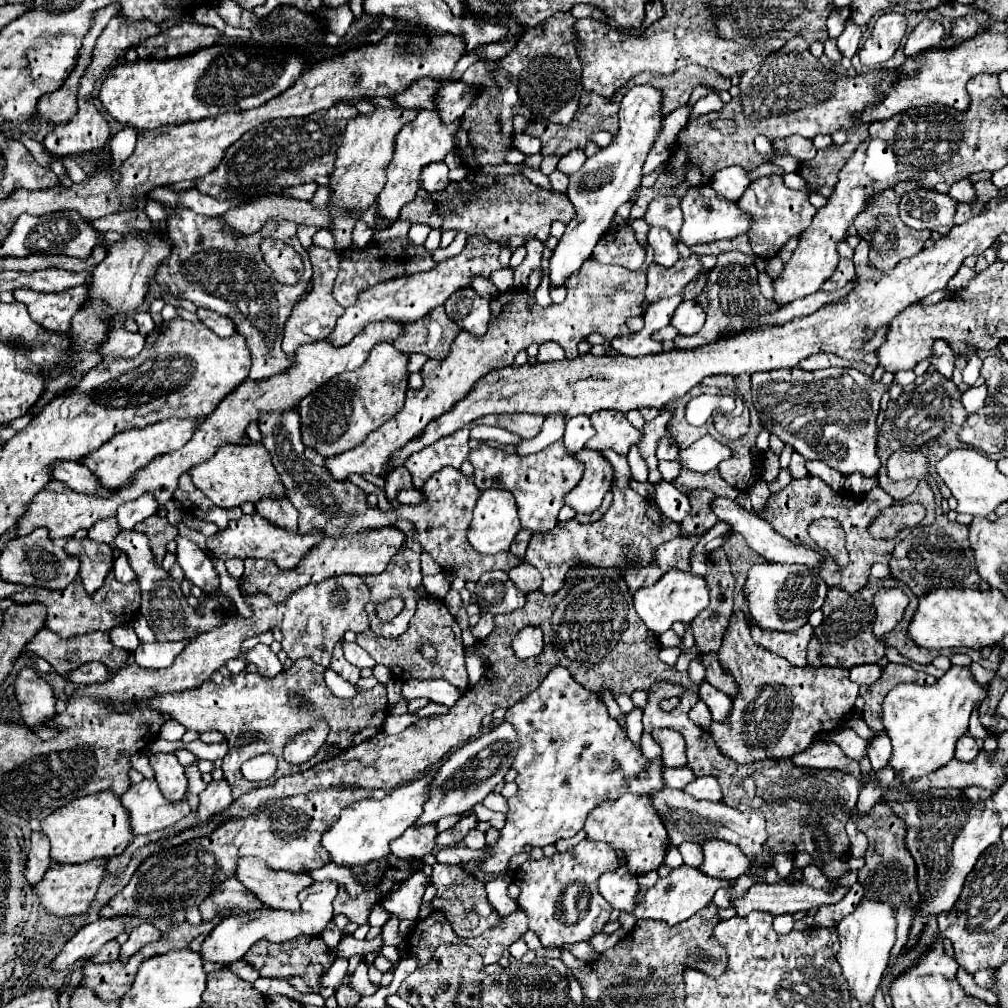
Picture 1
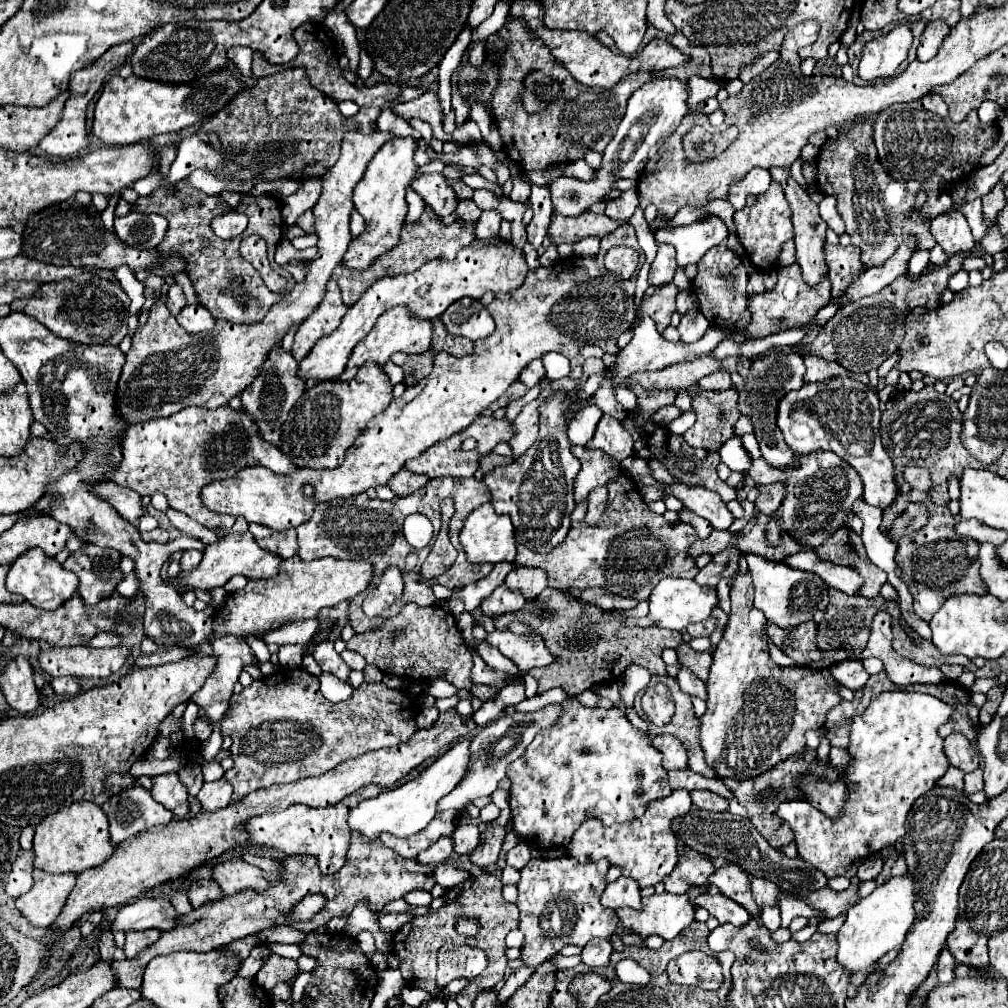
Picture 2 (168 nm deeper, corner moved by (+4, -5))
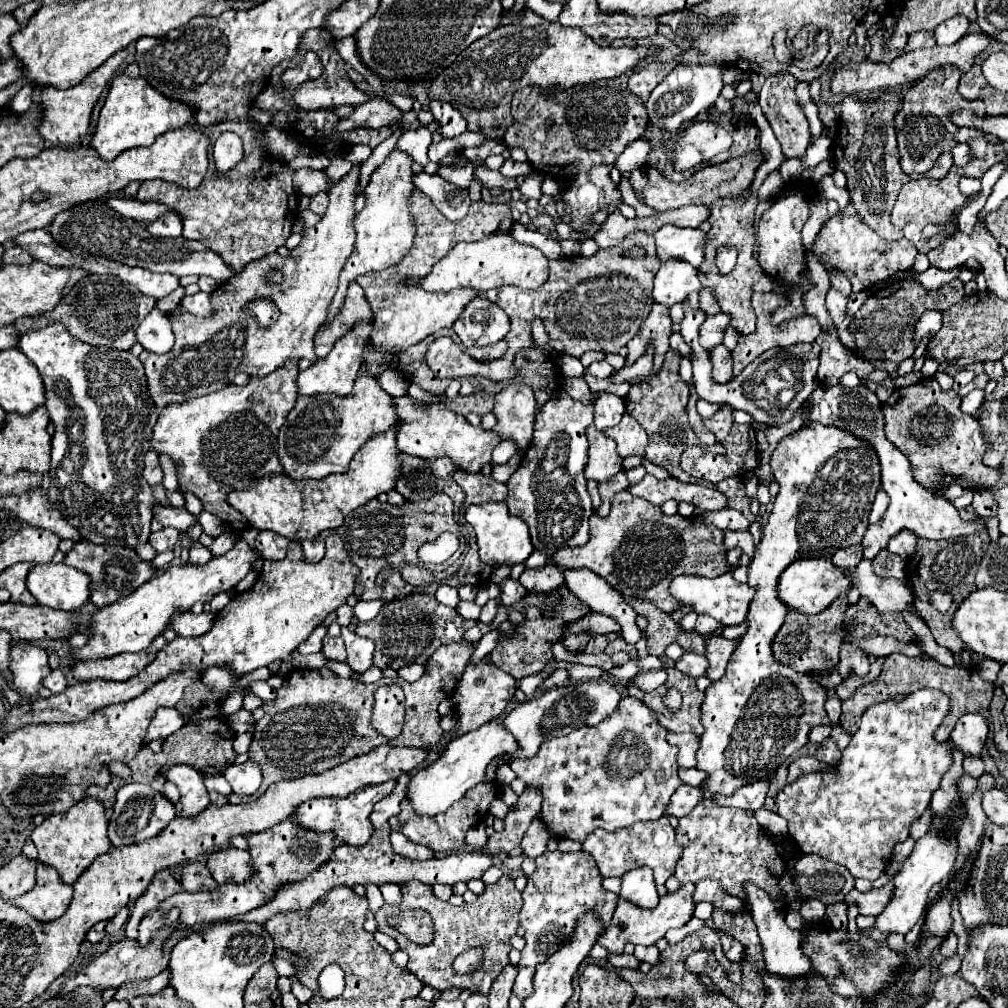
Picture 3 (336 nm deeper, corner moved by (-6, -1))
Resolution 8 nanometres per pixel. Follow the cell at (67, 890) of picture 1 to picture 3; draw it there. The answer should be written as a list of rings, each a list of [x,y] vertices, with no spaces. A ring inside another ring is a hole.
[[[37,864],[37,884],[33,890],[29,890],[27,894],[15,898],[13,902],[29,912],[33,918],[41,920],[41,922],[49,922],[49,920],[57,920],[57,916],[65,914],[69,902],[71,902],[71,886],[65,886],[57,874],[57,870],[45,866],[45,864]]]

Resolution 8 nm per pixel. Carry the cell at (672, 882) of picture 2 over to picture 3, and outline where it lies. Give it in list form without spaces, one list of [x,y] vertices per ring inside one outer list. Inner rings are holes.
[[[705,798],[691,810],[691,814],[679,820],[675,832],[677,842],[681,842],[683,846],[675,870],[675,876],[681,884],[695,884],[701,878],[715,878],[729,894],[747,902],[743,884],[753,882],[757,888],[769,894],[777,910],[787,910],[789,904],[797,898],[799,874],[795,870],[795,862],[801,858],[803,852],[795,848],[789,838],[765,832],[755,820],[753,812],[723,808],[717,806],[715,800]]]

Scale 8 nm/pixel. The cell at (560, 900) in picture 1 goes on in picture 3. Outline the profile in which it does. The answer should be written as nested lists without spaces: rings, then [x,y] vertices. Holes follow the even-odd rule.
[[[579,850],[573,854],[567,852],[545,852],[539,858],[535,858],[535,872],[529,876],[527,888],[523,890],[523,908],[519,914],[521,926],[525,928],[525,948],[521,950],[521,960],[517,964],[519,974],[515,978],[515,984],[511,992],[525,1000],[529,994],[533,994],[533,970],[537,964],[545,962],[549,954],[555,954],[567,940],[569,934],[573,934],[573,926],[577,924],[577,916],[585,910],[595,910],[605,926],[609,926],[613,908],[617,906],[617,894],[605,890],[601,886],[603,876],[597,870],[597,864],[591,854]]]

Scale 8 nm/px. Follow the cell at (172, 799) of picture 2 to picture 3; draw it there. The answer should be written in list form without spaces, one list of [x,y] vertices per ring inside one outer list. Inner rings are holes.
[[[177,764],[167,772],[167,780],[173,782],[181,792],[181,814],[197,816],[209,806],[209,794],[203,784],[203,774],[193,766]]]

